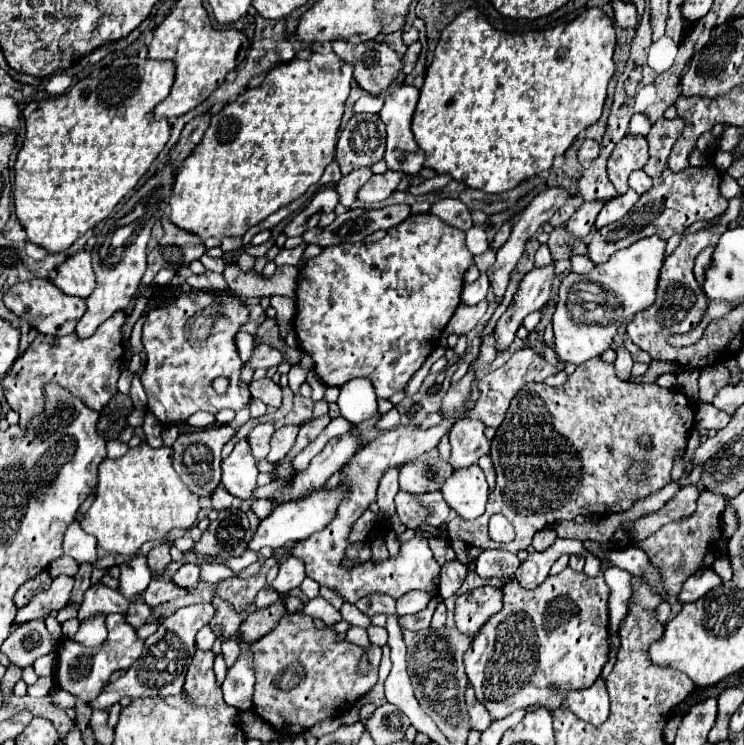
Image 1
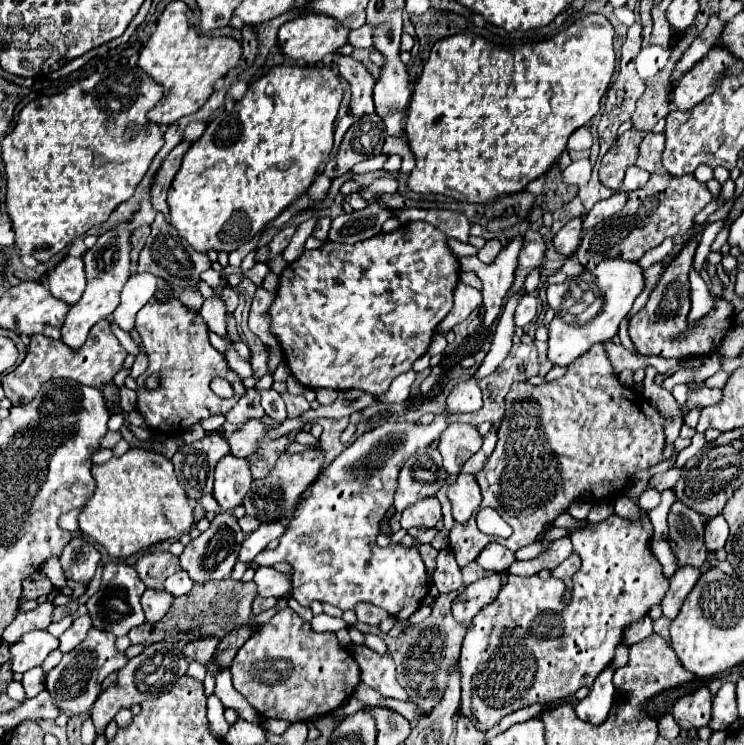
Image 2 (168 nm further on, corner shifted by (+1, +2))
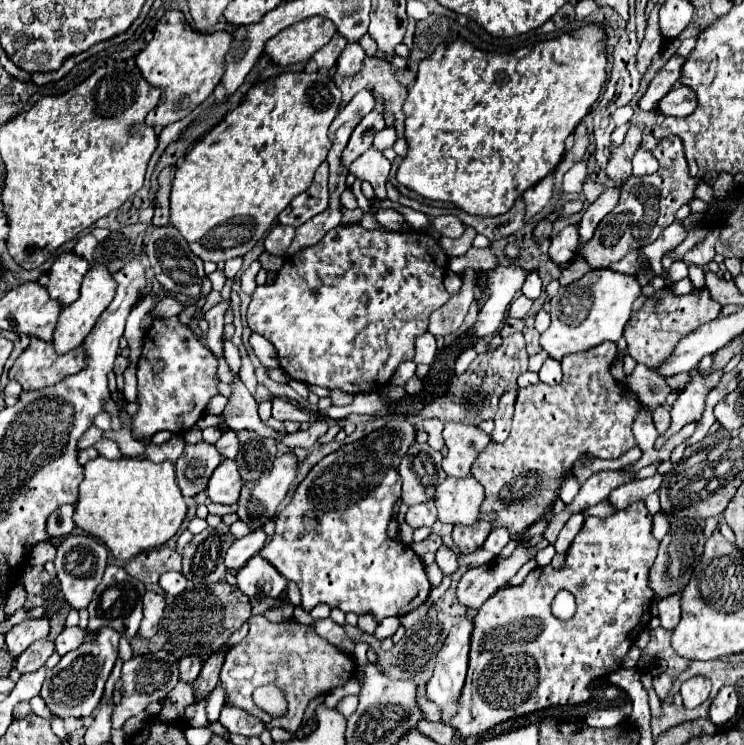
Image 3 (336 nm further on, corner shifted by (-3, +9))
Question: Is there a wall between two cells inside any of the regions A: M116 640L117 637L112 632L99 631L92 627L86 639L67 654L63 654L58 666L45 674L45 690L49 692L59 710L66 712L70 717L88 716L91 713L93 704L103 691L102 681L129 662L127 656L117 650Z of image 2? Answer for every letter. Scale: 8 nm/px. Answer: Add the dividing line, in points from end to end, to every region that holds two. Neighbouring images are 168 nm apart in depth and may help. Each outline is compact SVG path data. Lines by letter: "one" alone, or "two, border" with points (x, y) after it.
A: one

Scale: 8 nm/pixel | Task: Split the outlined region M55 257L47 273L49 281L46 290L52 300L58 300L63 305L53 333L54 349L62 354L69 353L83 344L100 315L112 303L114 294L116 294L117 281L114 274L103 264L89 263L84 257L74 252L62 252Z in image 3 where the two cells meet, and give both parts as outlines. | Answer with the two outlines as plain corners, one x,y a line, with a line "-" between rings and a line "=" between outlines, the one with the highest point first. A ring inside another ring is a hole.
62,252
55,257
47,273
49,281
46,290
52,300
58,300
66,307
80,297
84,274
91,263
74,252
=
91,263
89,270
84,274
80,297
74,303
63,307
56,322
53,344
57,353
69,353
73,349
77,349
80,344
83,344
84,339
90,334
100,315
112,303
116,289
117,281
114,274
107,270
103,264

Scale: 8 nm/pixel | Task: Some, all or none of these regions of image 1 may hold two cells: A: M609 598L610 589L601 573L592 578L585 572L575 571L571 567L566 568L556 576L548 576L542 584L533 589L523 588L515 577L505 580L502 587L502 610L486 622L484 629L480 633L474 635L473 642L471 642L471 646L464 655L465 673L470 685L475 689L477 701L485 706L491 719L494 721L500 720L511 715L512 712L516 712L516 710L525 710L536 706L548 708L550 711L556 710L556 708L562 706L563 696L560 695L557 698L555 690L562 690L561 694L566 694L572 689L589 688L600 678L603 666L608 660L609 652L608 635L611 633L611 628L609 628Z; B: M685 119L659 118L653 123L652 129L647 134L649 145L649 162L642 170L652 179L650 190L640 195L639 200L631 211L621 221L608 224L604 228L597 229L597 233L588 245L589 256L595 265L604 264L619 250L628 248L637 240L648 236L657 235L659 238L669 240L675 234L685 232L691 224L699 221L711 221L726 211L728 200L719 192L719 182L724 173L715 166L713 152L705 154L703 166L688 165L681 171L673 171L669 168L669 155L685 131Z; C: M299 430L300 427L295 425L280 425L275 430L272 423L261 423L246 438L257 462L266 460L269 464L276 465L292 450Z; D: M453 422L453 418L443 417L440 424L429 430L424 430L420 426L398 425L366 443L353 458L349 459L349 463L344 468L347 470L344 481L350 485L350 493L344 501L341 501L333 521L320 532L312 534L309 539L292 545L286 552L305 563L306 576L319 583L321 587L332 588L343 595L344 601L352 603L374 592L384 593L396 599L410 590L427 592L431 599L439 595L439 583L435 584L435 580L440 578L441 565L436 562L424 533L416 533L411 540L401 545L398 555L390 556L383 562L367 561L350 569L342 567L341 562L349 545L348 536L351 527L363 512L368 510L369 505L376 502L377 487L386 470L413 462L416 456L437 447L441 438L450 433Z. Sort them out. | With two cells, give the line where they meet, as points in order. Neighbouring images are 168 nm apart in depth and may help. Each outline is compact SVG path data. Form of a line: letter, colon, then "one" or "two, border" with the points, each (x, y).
A: one
B: one
C: two, border (275, 430), (271, 434), (269, 451), (265, 456), (266, 459)
D: one

